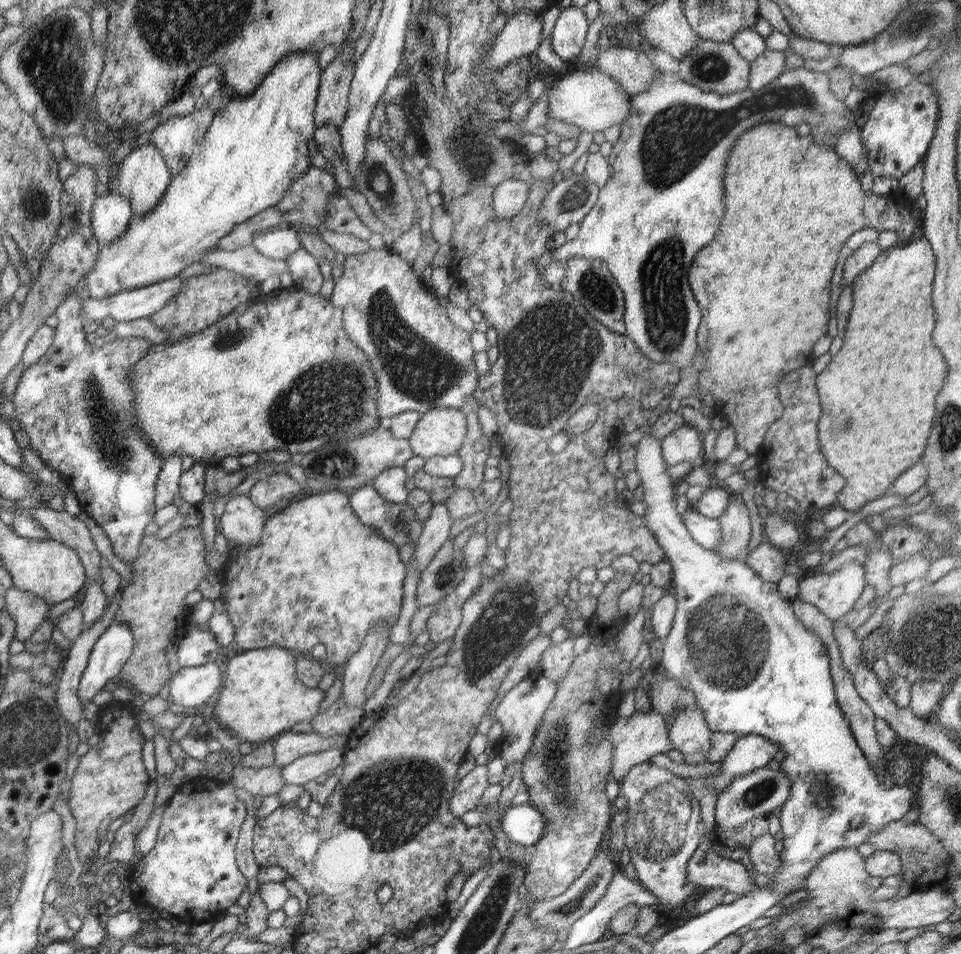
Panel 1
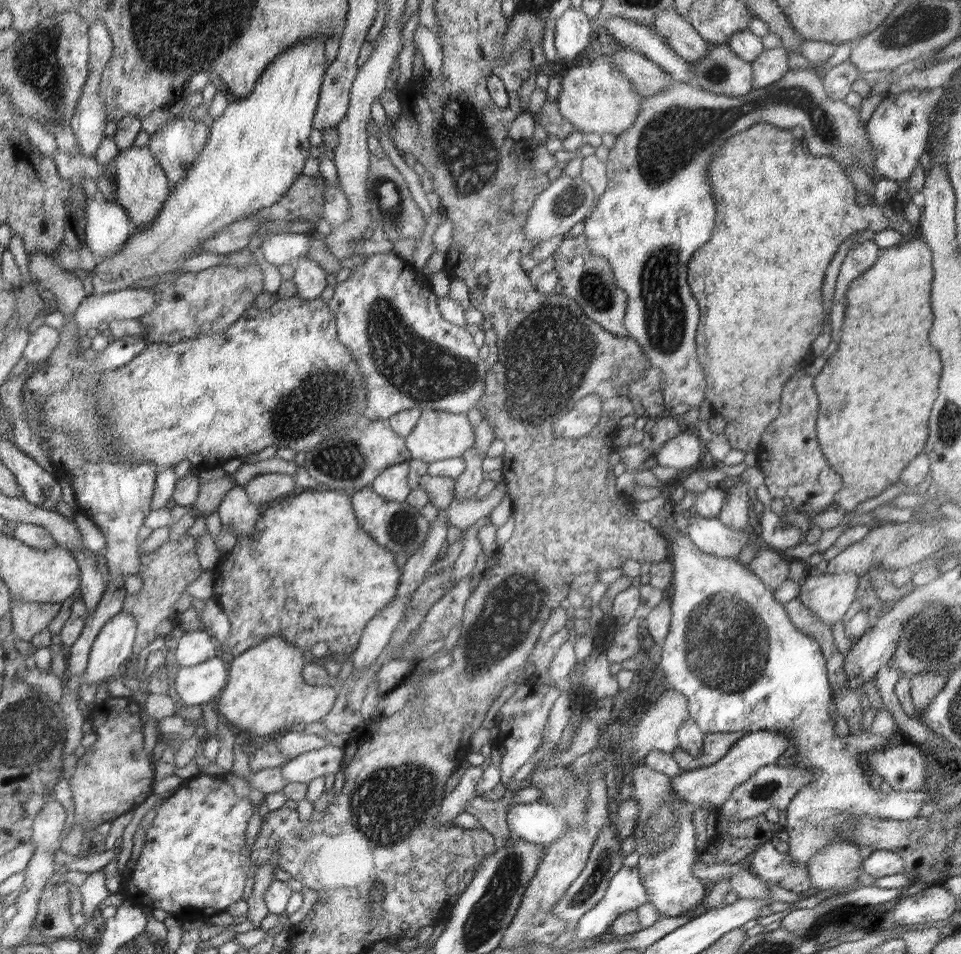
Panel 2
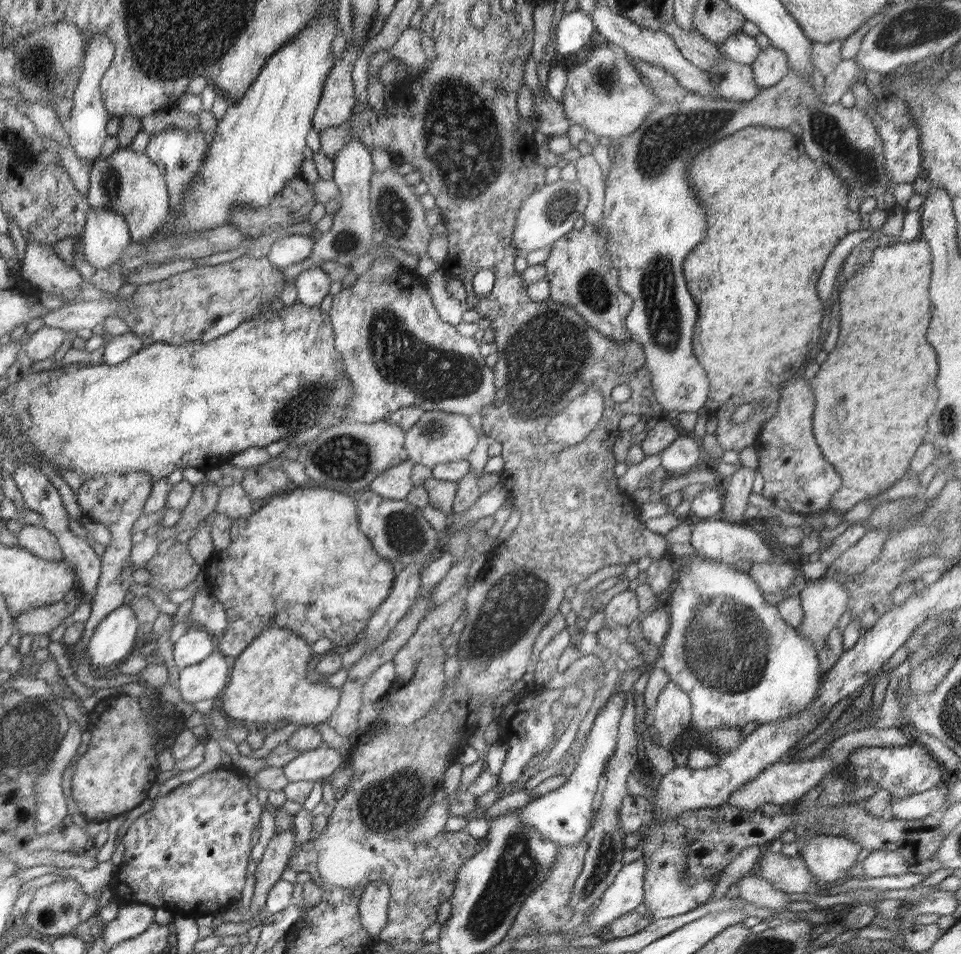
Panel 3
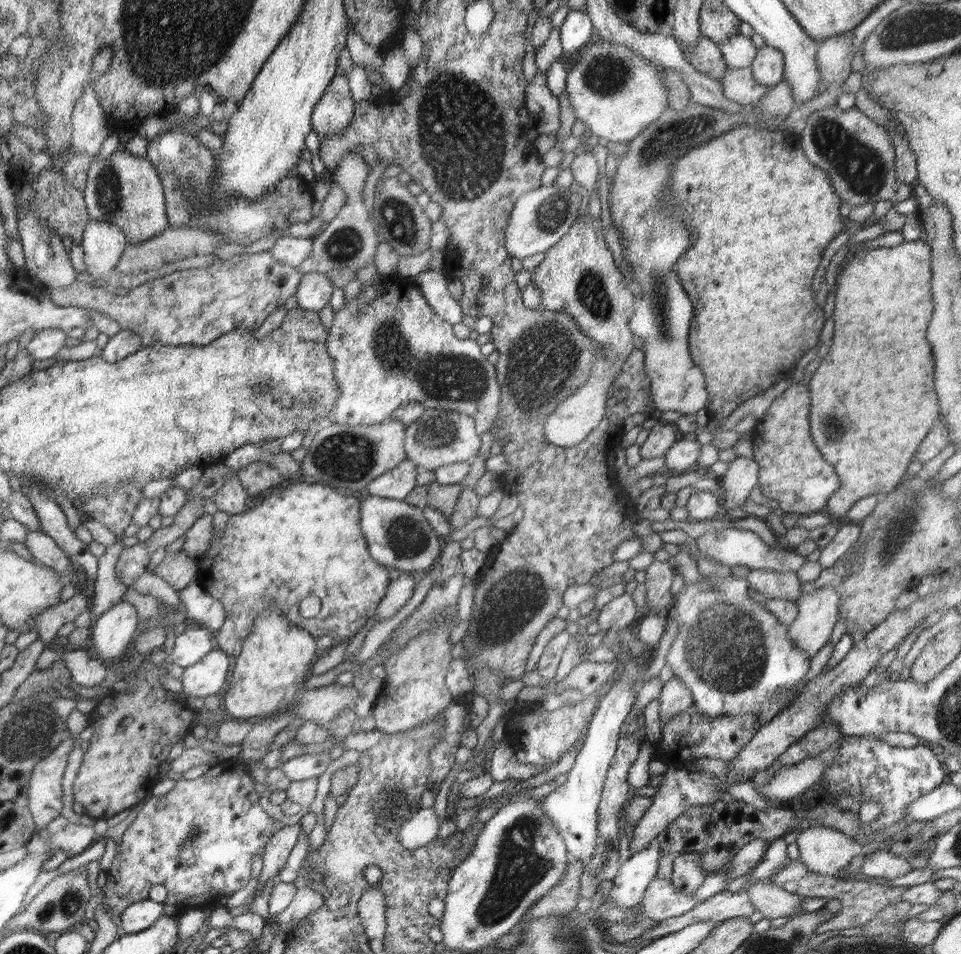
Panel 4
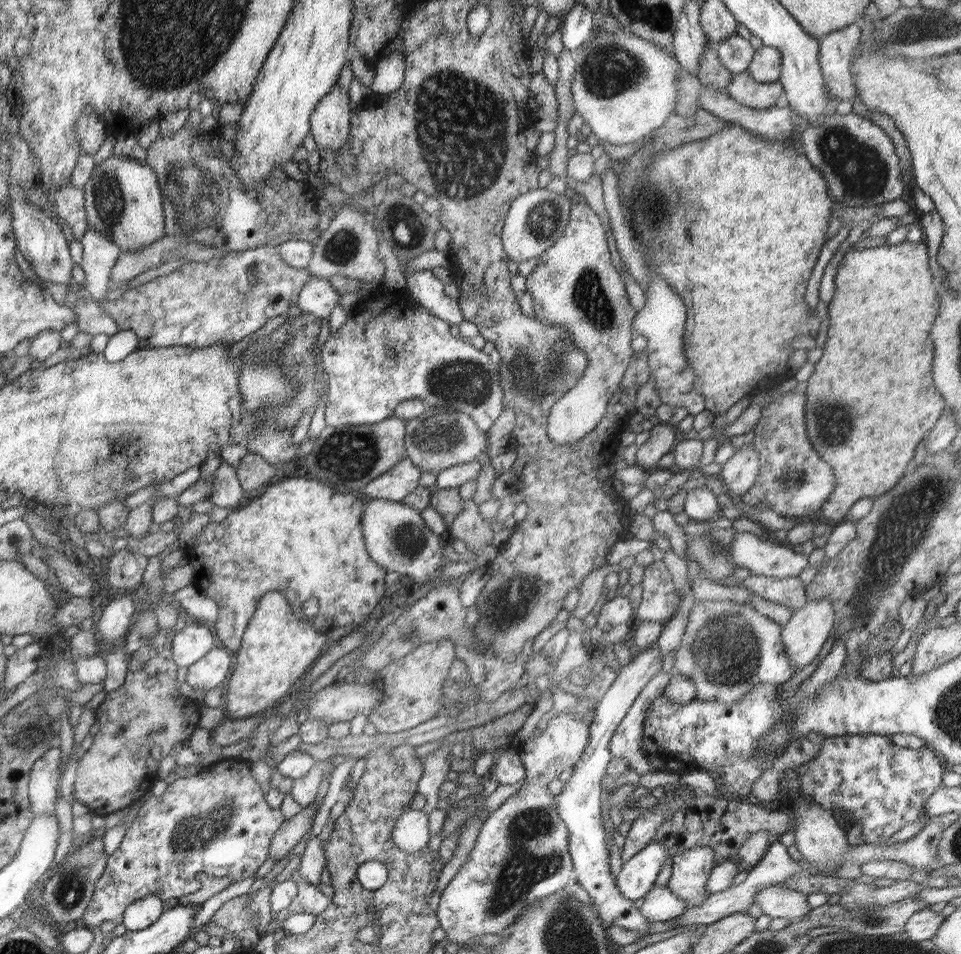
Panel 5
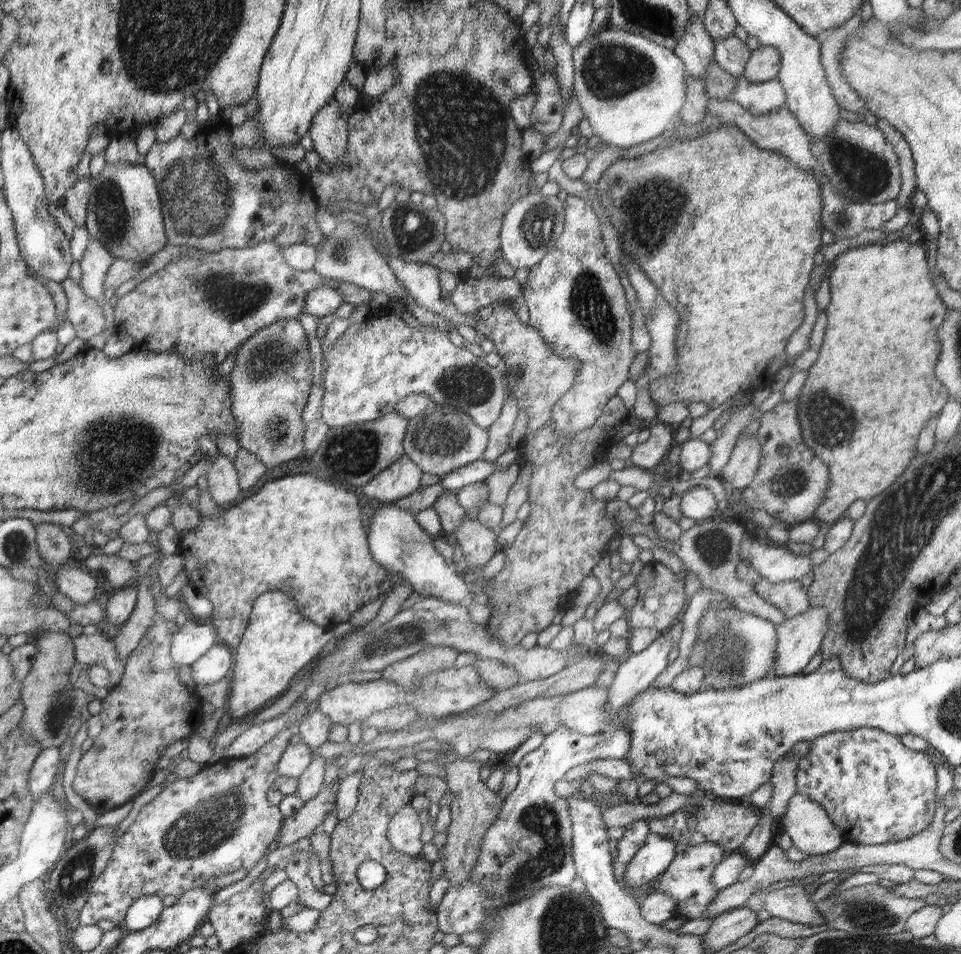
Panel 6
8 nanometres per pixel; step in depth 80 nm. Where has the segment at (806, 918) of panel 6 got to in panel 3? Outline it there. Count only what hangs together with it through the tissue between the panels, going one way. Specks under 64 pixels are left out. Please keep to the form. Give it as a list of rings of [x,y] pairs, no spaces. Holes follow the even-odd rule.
[[[757,871],[743,876],[736,885],[740,890],[739,898],[742,898],[745,903],[751,903],[756,908],[774,911],[775,916],[782,914],[784,907],[791,902],[788,893],[774,888]]]

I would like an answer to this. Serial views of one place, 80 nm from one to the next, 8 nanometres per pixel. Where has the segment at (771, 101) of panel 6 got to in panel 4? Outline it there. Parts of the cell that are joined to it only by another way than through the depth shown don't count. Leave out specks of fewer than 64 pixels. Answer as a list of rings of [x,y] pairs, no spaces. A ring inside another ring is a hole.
[[[751,67],[728,68],[720,82],[723,86],[723,93],[730,100],[750,107],[758,104],[771,89],[769,86],[758,84]]]

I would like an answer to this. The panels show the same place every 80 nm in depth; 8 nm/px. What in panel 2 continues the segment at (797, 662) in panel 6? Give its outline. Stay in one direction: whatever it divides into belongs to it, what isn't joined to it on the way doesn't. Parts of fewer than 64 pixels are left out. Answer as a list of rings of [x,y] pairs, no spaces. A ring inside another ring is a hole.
[[[860,574],[807,575],[797,596],[824,624],[836,624],[854,600]]]

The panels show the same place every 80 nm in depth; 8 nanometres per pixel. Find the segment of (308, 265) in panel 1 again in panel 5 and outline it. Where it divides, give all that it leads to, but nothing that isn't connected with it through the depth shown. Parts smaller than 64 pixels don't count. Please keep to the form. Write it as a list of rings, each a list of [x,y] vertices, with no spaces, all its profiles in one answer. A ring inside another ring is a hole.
[[[313,276],[301,290],[297,304],[302,313],[323,319],[332,314],[339,299],[340,295],[329,279]]]

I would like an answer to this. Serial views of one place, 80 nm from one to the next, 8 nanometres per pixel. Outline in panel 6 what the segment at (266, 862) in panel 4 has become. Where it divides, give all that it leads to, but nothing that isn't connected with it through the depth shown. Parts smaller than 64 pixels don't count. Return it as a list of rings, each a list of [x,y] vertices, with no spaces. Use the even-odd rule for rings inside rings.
[[[334,782],[324,784],[313,799],[307,800],[296,814],[287,817],[286,823],[278,834],[278,841],[280,841],[278,848],[288,846],[321,829],[328,814],[335,809],[338,787],[339,784]]]

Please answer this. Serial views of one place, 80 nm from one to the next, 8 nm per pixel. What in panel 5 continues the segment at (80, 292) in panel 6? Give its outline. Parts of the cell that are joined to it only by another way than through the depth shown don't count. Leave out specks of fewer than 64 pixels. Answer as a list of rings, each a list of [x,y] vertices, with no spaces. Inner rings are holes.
[[[90,297],[78,299],[71,309],[75,312],[79,332],[92,336],[107,334],[111,337],[119,331],[117,322]]]

